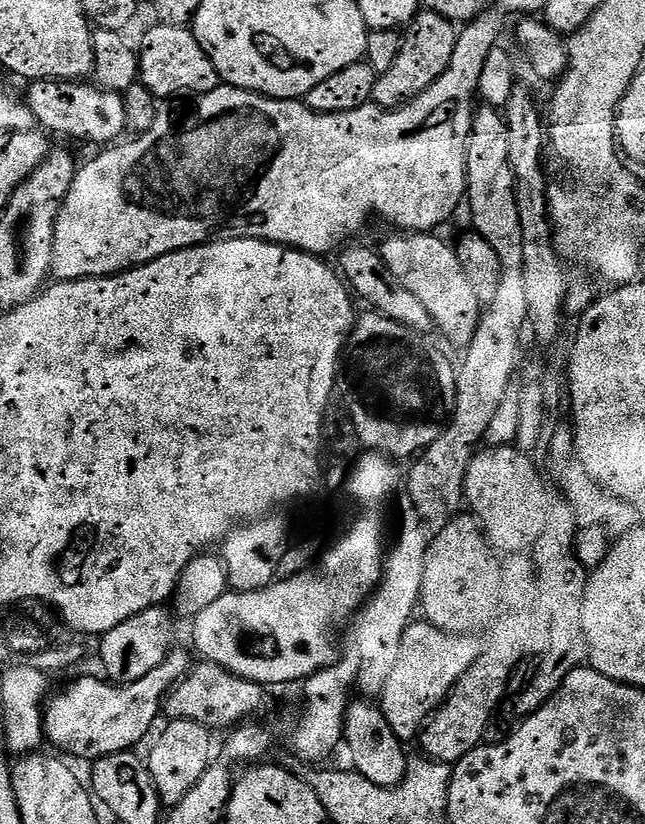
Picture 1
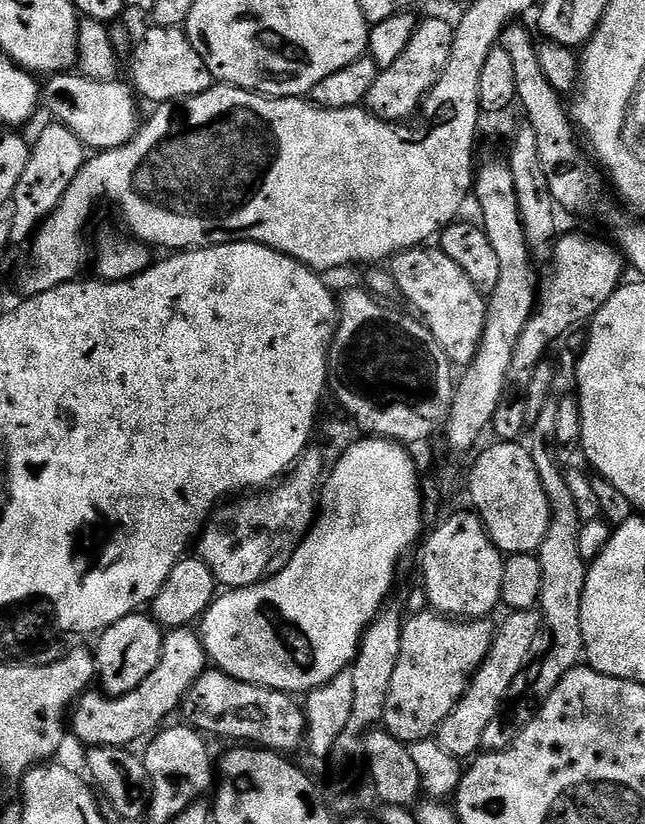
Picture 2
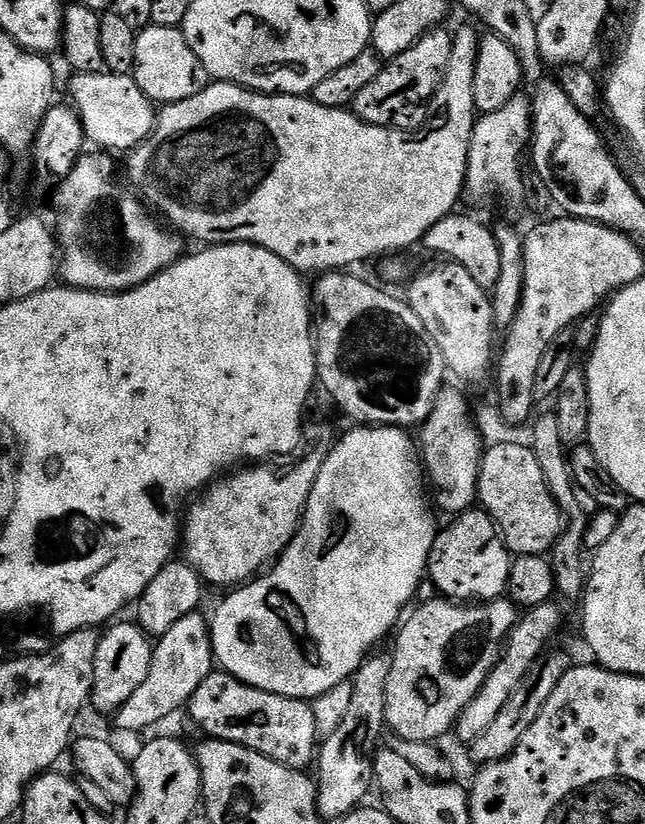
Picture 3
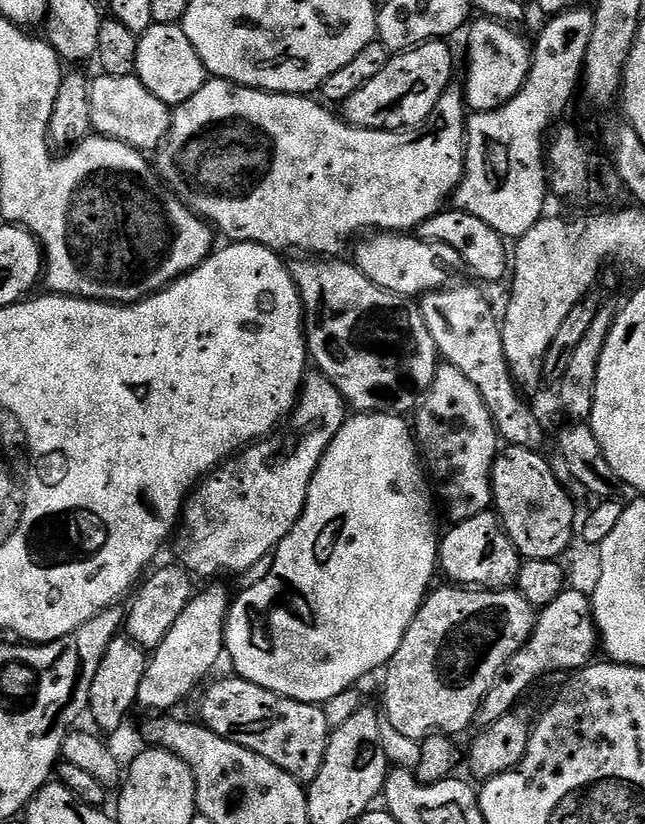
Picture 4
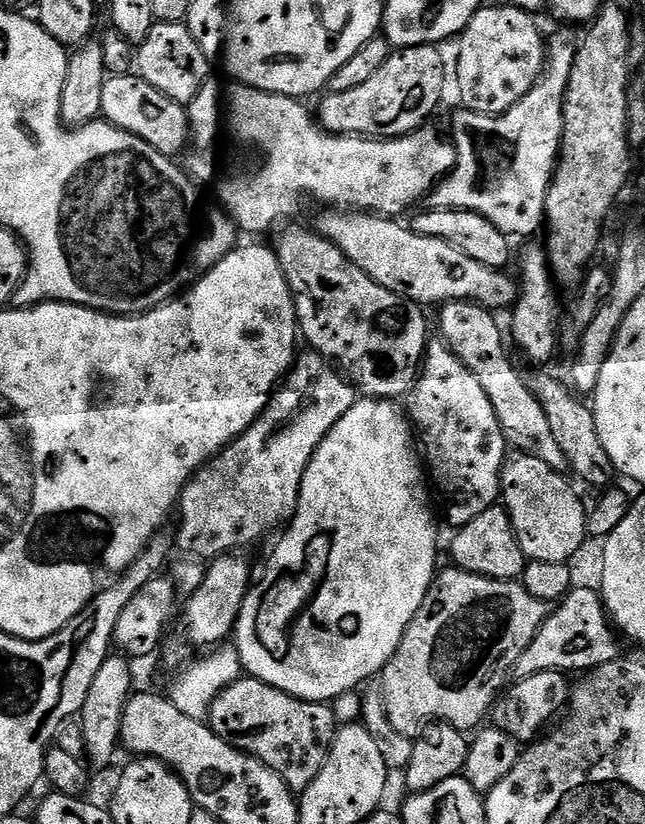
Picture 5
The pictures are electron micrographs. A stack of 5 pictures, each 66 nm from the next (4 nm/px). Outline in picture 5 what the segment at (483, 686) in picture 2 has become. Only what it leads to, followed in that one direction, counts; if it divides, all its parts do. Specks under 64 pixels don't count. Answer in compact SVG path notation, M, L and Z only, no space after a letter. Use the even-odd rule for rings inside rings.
M573 588L549 611L534 642L518 658L514 672L521 680L543 672L587 674L606 662L621 659L621 637L614 631L605 611L601 593L594 589Z

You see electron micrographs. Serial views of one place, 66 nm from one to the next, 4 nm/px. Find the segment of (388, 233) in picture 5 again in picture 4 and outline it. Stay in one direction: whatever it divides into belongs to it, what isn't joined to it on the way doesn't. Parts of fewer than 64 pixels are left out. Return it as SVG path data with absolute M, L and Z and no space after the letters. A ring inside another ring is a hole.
M372 234L361 239L355 248L356 269L382 290L405 298L419 298L438 288L449 287L457 279L455 276L462 272L460 255L453 248L432 244L412 234Z

